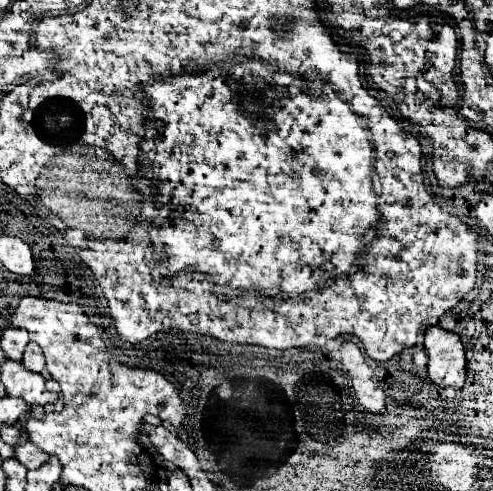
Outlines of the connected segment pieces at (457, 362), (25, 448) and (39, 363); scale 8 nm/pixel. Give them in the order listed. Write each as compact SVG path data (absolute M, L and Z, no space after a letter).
M438 325L426 329L424 349L430 357L428 377L438 387L456 387L460 389L466 379L466 359L464 347L458 333L446 331Z
M26 441L24 445L16 445L14 447L14 459L18 459L24 467L28 469L36 469L40 467L44 461L48 461L46 453L42 453L42 449L38 449L34 443Z
M28 343L26 351L24 351L24 359L22 359L22 365L28 369L28 371L34 371L34 373L42 373L44 371L44 357L42 357L42 349L36 345L36 343Z

